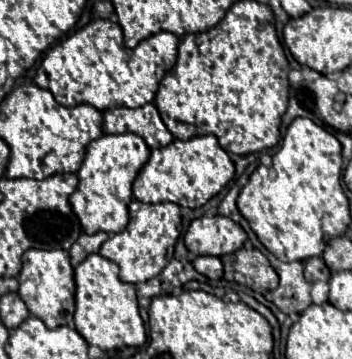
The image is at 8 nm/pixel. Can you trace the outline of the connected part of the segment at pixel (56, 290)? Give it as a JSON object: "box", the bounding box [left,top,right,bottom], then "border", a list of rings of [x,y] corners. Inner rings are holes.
{"box":[18,249,74,329],"border":[[[30,249],[22,255],[22,271],[18,275],[18,295],[26,303],[28,311],[42,319],[48,329],[60,325],[72,325],[74,315],[74,273],[68,251],[62,249]]]}

